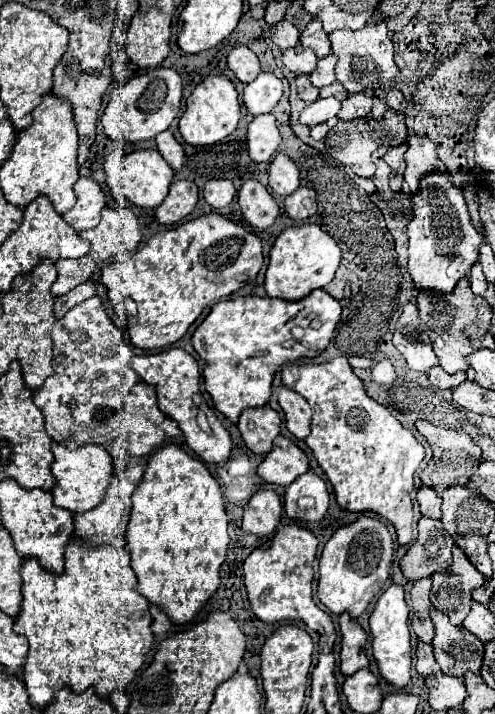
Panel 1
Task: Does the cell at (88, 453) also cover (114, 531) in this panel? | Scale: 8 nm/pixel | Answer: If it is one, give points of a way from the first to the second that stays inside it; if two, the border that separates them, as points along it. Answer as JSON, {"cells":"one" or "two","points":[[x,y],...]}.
{"cells":"two","points":[[74,515],[86,512],[91,508],[95,508],[98,503],[101,503],[115,471]]}

